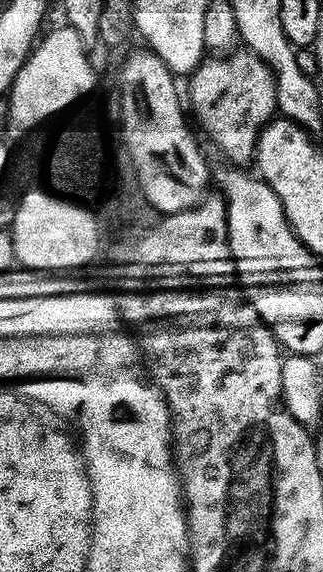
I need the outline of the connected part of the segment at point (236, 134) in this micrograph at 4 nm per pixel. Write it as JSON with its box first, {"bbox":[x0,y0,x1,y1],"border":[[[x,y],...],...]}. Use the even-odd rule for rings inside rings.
{"bbox":[189,49,277,165],"border":[[[236,49],[231,52],[230,55],[226,57],[207,57],[204,58],[203,62],[191,72],[189,76],[189,82],[191,82],[191,103],[189,99],[189,107],[195,110],[195,115],[199,118],[199,123],[201,126],[207,130],[207,135],[212,139],[213,142],[219,146],[219,151],[224,155],[226,162],[231,165],[247,165],[252,162],[255,158],[255,147],[259,144],[259,135],[262,134],[263,128],[271,122],[272,119],[276,118],[277,115],[277,85],[275,84],[275,75],[271,70],[265,65],[265,61],[261,61],[261,57],[257,57],[246,49]]]}

